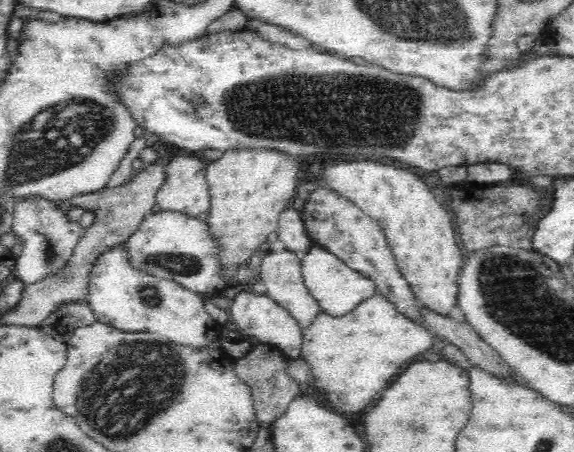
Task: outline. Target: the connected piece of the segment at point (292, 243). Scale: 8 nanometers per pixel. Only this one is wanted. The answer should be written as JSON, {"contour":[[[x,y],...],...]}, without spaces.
{"contour":[[[291,207],[285,209],[278,218],[276,230],[278,240],[285,244],[286,250],[294,252],[300,259],[311,250],[314,242],[306,235],[302,226],[302,218],[299,210]]]}

